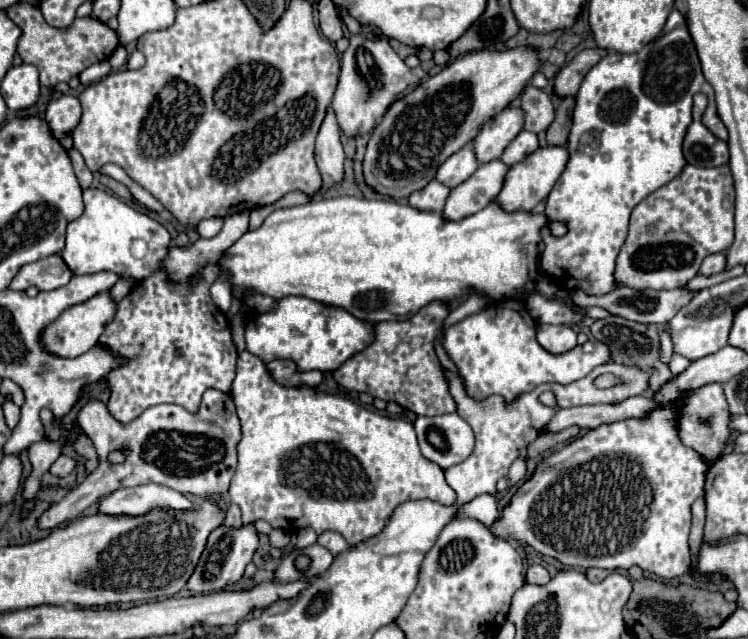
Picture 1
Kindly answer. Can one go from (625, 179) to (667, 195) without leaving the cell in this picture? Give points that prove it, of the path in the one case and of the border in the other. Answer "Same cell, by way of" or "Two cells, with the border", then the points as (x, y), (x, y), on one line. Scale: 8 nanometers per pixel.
Two cells, with the border (615, 261), (627, 238), (629, 219), (637, 203), (642, 202), (653, 191), (665, 186), (665, 183), (671, 182), (680, 174), (682, 168), (687, 163)

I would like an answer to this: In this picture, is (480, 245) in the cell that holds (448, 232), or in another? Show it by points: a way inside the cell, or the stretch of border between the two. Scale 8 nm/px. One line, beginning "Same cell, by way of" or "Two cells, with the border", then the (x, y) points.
Same cell, by way of (459, 234)

